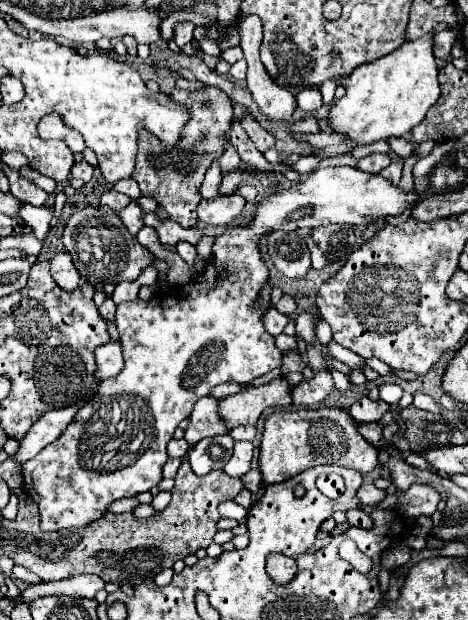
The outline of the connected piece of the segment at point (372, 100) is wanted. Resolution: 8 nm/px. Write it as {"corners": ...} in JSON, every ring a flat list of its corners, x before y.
{"corners":[[433,34,405,42,395,52,355,68,345,80,345,90,345,96,335,100,329,110,329,126,335,134,345,136,353,144,351,148,409,134,441,94,433,56]]}

